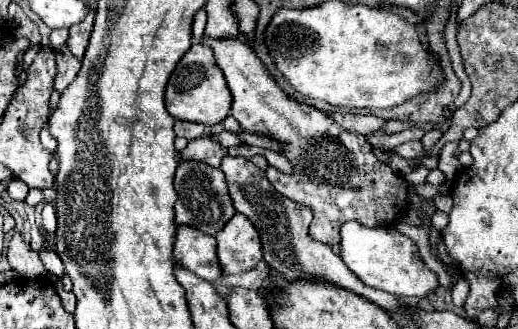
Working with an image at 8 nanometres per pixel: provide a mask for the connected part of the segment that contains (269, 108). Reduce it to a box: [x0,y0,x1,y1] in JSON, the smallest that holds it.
[205,38,407,246]

